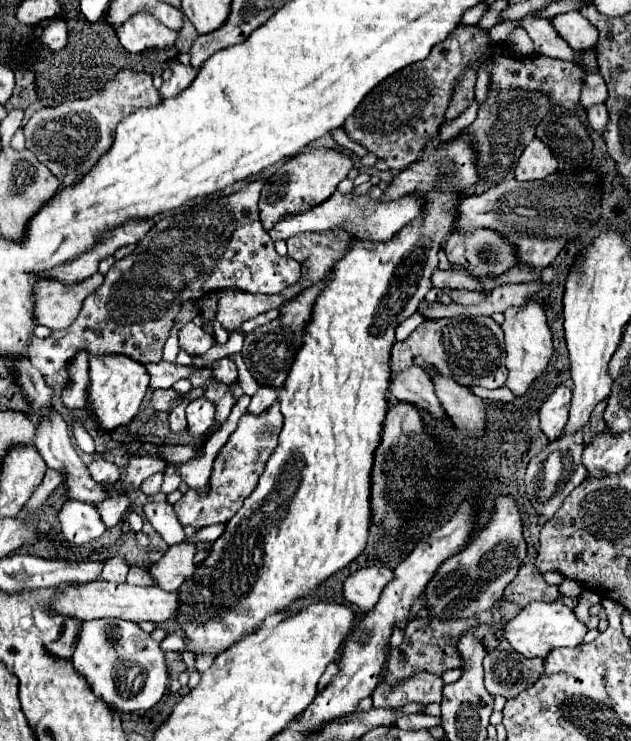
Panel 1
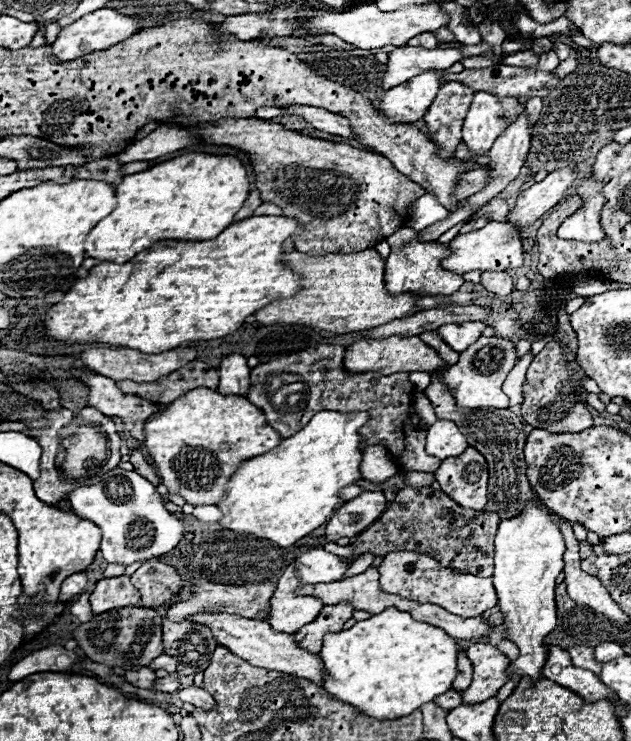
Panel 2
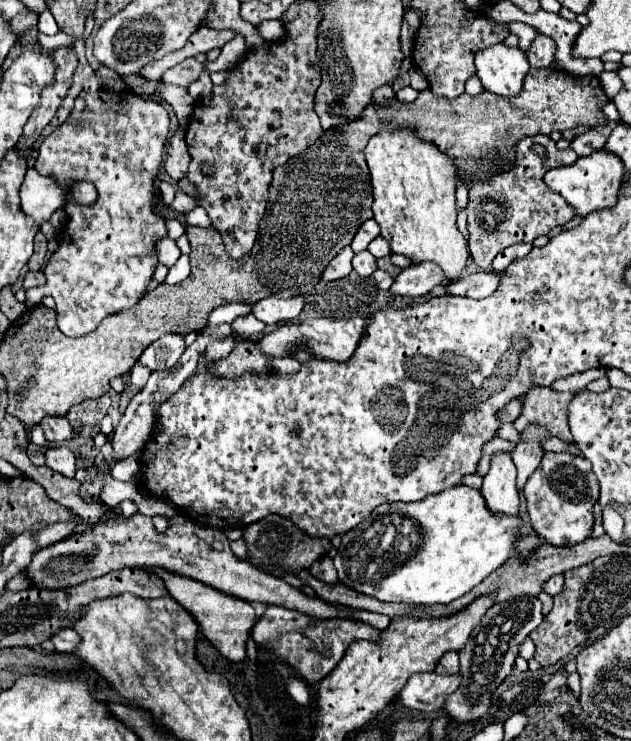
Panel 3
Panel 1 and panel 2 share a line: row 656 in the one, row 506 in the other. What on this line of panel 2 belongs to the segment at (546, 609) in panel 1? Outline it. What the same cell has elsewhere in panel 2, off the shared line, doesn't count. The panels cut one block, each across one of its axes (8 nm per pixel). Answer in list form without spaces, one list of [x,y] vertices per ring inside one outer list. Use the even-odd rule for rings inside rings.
[[[528,504],[524,512],[512,520],[504,520],[498,526],[496,534],[496,572],[492,576],[498,606],[504,614],[506,638],[518,646],[518,658],[512,660],[506,668],[508,678],[530,676],[538,680],[546,664],[544,638],[556,628],[556,604],[554,604],[554,586],[556,576],[562,572],[562,554],[564,538],[558,526],[550,520],[550,510],[540,504]]]

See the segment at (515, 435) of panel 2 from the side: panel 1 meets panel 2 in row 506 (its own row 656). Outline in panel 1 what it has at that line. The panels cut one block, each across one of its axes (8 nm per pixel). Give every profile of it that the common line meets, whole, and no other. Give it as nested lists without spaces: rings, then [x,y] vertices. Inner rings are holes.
[[[500,640],[498,648],[484,658],[484,684],[492,696],[500,694],[504,698],[514,698],[534,686],[542,670],[542,658],[522,658],[506,640]]]

